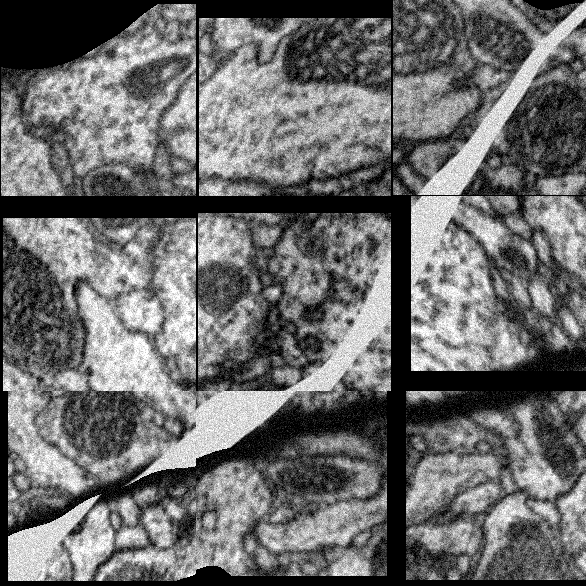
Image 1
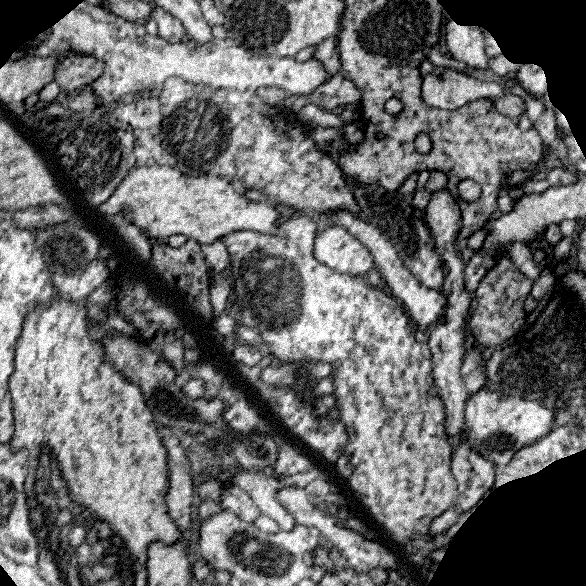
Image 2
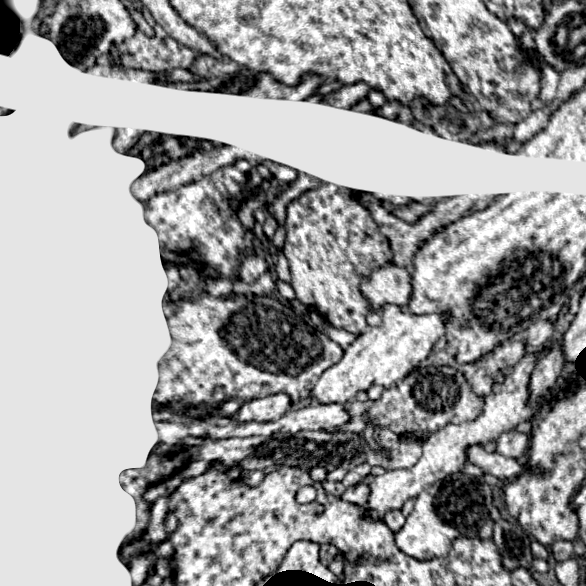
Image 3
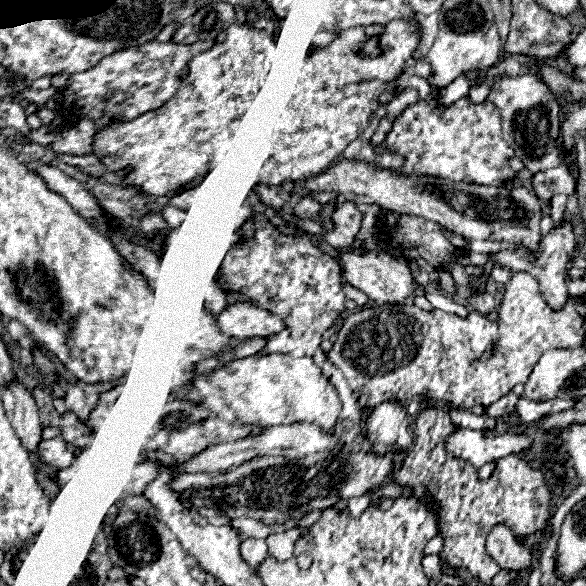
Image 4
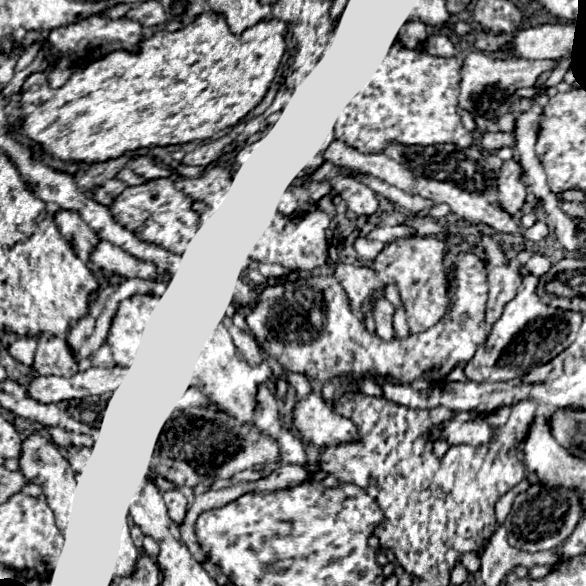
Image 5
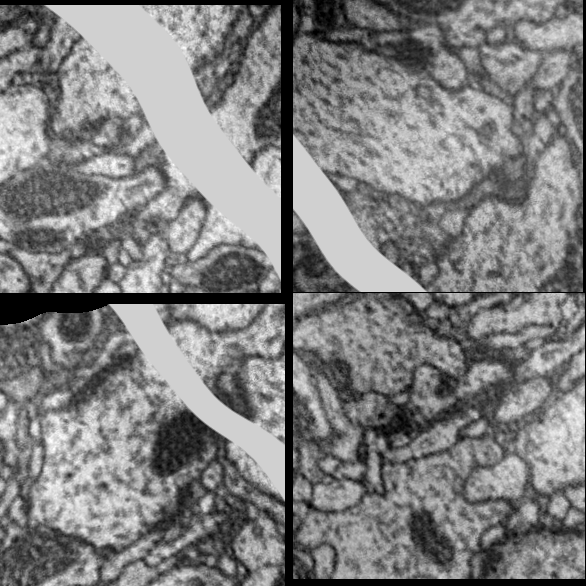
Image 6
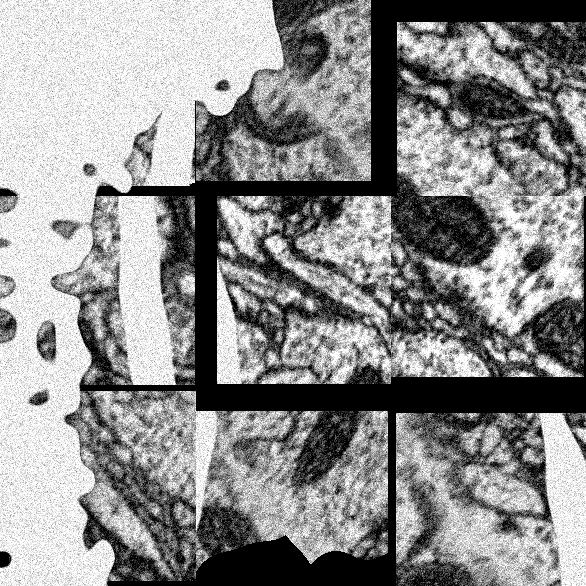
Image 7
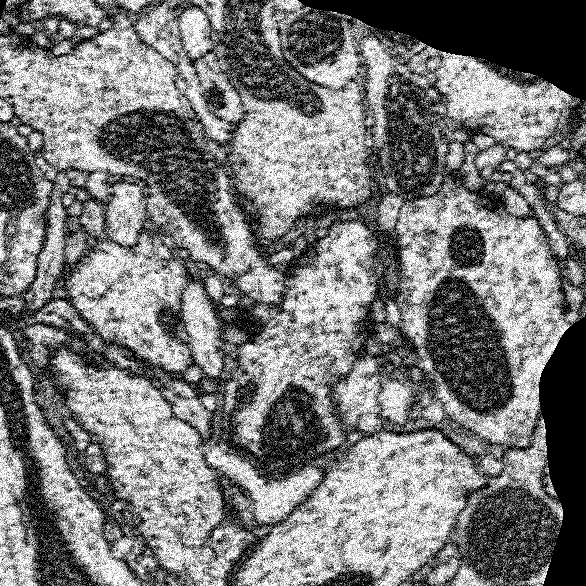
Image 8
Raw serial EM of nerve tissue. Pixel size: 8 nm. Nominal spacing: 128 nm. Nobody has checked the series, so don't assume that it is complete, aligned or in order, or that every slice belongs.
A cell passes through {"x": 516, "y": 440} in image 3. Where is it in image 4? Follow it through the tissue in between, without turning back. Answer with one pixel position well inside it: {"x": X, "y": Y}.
{"x": 54, "y": 453}

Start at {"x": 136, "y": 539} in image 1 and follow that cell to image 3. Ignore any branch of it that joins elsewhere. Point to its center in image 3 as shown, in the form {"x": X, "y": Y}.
{"x": 394, "y": 520}

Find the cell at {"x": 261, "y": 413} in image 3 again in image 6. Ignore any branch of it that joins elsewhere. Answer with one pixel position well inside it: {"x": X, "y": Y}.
{"x": 507, "y": 481}

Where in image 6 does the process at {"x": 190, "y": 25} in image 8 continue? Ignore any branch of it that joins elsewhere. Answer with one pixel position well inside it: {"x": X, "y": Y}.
{"x": 339, "y": 496}

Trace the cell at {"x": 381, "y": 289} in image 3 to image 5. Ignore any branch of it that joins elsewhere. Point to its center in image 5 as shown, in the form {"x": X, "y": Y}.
{"x": 115, "y": 261}

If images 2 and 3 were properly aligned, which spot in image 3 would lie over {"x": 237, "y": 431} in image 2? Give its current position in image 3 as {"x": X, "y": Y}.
{"x": 181, "y": 153}

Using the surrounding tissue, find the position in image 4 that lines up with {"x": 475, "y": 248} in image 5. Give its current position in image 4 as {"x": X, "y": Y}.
{"x": 536, "y": 291}

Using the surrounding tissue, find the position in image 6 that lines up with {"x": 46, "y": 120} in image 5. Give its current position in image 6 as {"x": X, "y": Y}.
{"x": 457, "y": 141}

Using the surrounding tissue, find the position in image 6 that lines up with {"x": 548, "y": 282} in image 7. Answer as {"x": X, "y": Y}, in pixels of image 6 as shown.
{"x": 66, "y": 514}

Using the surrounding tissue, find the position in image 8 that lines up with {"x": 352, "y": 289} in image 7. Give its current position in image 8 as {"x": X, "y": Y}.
{"x": 246, "y": 177}

